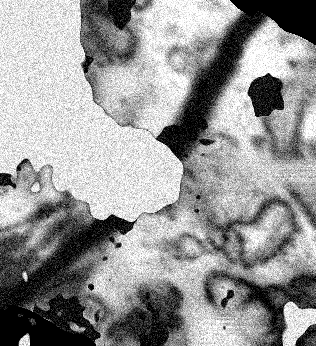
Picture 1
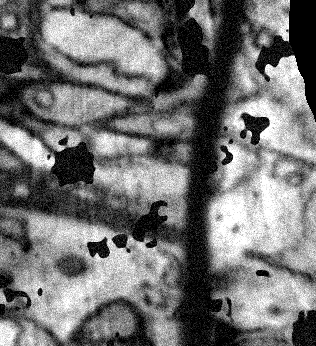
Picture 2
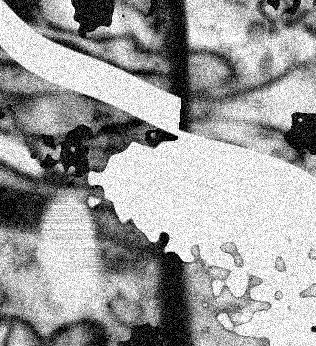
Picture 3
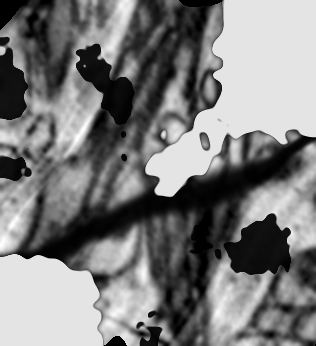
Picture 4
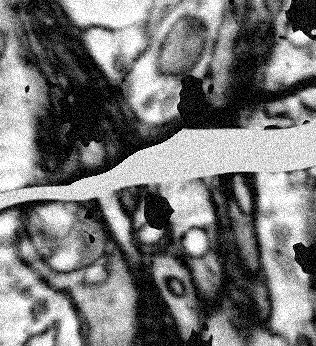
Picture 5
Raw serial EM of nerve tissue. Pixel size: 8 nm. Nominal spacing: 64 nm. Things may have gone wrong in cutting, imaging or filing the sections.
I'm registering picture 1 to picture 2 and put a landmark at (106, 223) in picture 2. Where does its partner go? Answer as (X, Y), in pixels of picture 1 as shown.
(132, 244)

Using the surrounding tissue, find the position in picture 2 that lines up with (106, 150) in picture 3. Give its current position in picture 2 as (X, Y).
(110, 142)

